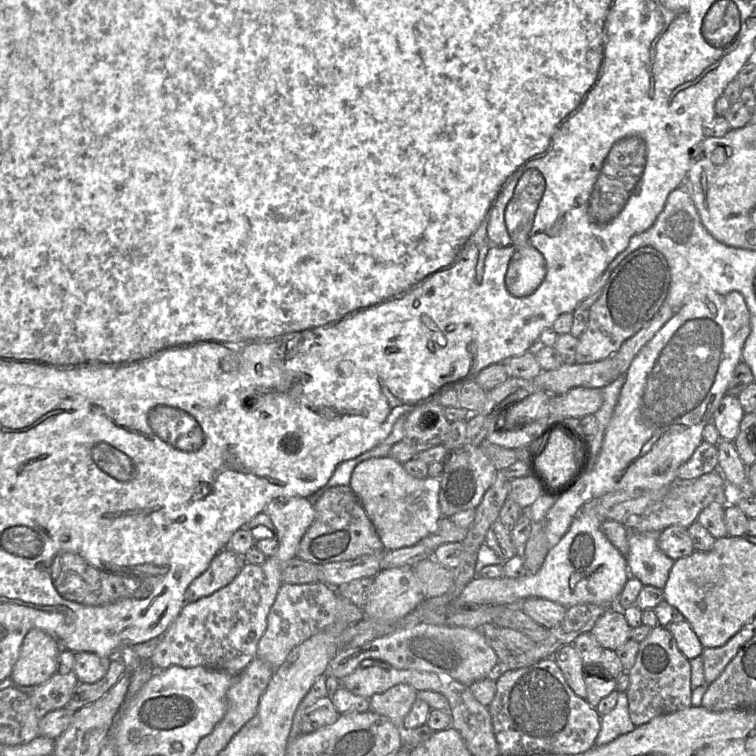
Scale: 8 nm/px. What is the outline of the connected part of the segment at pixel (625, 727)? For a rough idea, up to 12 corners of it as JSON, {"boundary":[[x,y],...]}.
{"boundary":[[625,692],[601,716],[595,746],[603,746],[635,729]]}

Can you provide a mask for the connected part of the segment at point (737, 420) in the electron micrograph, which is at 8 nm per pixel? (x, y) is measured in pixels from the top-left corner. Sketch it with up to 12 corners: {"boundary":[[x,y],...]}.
{"boundary":[[722,397],[712,415],[721,440],[734,442],[744,414],[738,397]]}

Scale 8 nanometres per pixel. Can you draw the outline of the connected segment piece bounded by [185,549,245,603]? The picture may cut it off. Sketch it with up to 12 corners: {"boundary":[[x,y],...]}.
{"boundary":[[221,550],[189,584],[185,602],[195,602],[227,586],[244,557]]}

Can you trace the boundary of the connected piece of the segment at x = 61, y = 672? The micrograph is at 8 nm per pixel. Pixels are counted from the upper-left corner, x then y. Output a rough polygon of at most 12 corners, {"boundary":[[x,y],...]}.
{"boundary":[[62,649],[55,674],[28,694],[42,714],[64,708],[79,684],[75,653]]}

